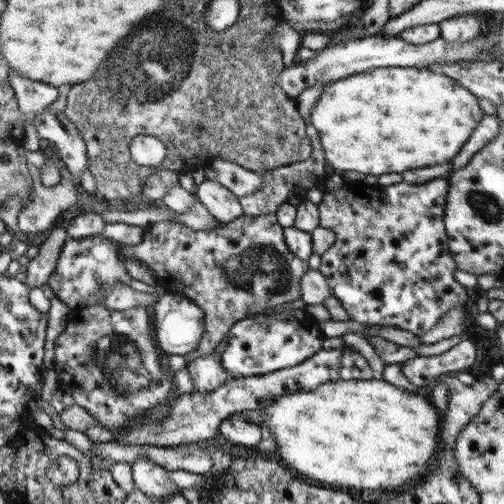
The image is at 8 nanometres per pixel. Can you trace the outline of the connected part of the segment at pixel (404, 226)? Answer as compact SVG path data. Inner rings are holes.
M434 178L419 184L407 184L401 181L387 186L347 183L346 187L335 190L335 192L323 191L321 202L316 205L318 208L318 226L332 230L335 240L320 255L318 271L325 277L327 286L330 288L330 294L338 300L343 310L348 314L349 319L356 320L361 324L398 328L399 330L406 330L407 332L421 335L433 328L440 321L440 318L443 318L451 310L452 306L466 305L468 302L466 288L460 286L453 279L453 272L455 272L456 266L449 254L448 240L444 231L443 207L445 199L447 199L447 190L448 178Z

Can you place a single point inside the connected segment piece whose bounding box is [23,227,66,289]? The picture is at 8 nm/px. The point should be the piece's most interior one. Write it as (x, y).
(38, 269)

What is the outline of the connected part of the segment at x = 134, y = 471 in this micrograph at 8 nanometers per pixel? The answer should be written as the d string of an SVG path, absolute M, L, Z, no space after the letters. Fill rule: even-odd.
M138 458L131 464L131 475L134 488L152 500L163 500L174 492L181 491L169 480L165 469L147 458Z

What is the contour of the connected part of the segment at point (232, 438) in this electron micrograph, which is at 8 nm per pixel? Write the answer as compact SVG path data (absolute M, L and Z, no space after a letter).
M239 412L230 414L228 418L221 420L218 430L223 439L233 447L255 447L264 438L259 425L246 422L243 416L239 416Z

